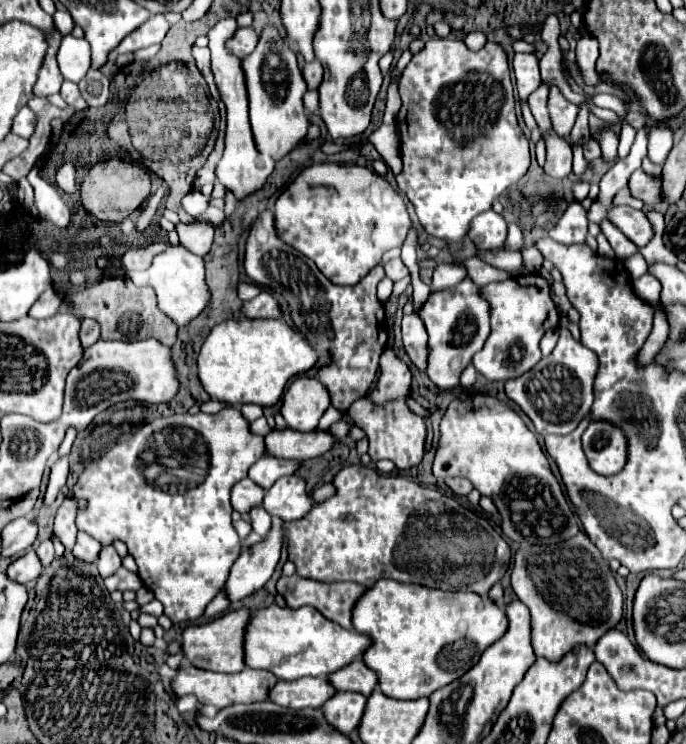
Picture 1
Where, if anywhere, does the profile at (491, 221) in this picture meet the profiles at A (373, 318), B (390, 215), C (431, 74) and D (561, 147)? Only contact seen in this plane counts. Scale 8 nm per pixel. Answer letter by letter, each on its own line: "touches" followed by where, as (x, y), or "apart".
A: apart
B: apart
C: touches (475, 217)
D: apart

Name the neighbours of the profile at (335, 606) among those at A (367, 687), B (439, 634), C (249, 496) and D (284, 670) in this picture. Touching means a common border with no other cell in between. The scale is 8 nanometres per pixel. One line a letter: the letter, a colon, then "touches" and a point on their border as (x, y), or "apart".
A: apart
B: touches (353, 607)
C: apart
D: touches (320, 613)

